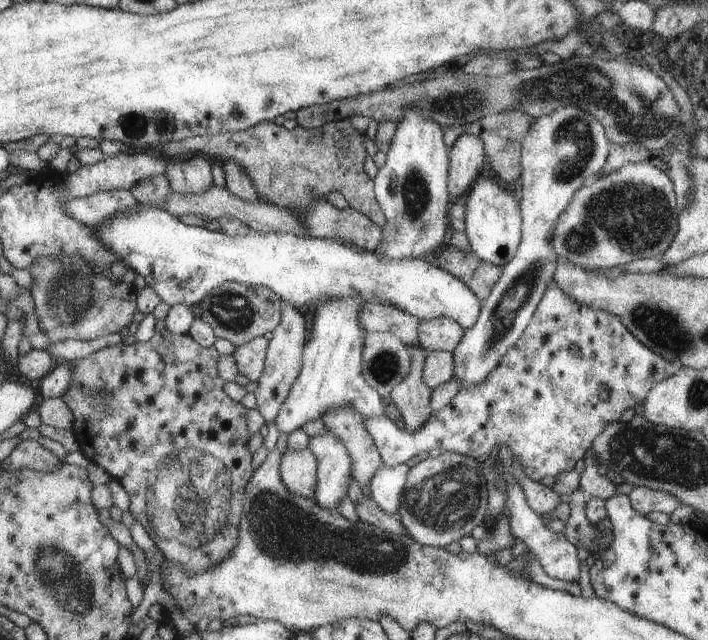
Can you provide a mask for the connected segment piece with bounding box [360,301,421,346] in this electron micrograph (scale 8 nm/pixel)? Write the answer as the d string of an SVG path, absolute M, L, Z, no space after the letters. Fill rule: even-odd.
M378 301L365 303L360 314L360 322L366 332L390 331L401 337L407 345L418 345L418 327L420 321L417 316L409 315L394 305Z

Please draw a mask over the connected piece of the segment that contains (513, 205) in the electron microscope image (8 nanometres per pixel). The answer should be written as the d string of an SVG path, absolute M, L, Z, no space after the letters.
M480 174L473 187L464 196L465 208L465 232L471 244L471 250L481 261L494 266L504 266L517 254L518 245L521 243L523 228L523 216L521 208L514 196L504 190L496 180L486 178Z

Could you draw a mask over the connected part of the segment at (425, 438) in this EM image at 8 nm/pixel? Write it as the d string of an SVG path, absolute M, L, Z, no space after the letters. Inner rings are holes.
M550 284L516 346L506 352L482 384L461 388L448 404L435 410L425 426L417 431L400 429L387 416L365 418L365 427L386 466L406 463L418 454L441 451L483 459L488 457L493 448L508 446L522 461L524 472L533 481L538 481L543 476L557 476L574 468L576 461L584 458L593 440L609 424L622 420L630 408L644 404L656 384L669 379L682 366L682 363L666 360L666 357L642 344L620 317L602 309L578 304L564 290Z

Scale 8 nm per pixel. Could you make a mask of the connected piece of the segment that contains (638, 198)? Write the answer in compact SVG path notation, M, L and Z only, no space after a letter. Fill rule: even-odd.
M649 161L626 163L608 176L601 173L595 182L582 186L574 194L568 208L556 222L552 244L559 260L588 270L608 270L618 268L620 264L634 264L634 260L660 258L676 238L676 230L679 230L678 216L681 216L682 208L676 204L674 187L664 169Z

